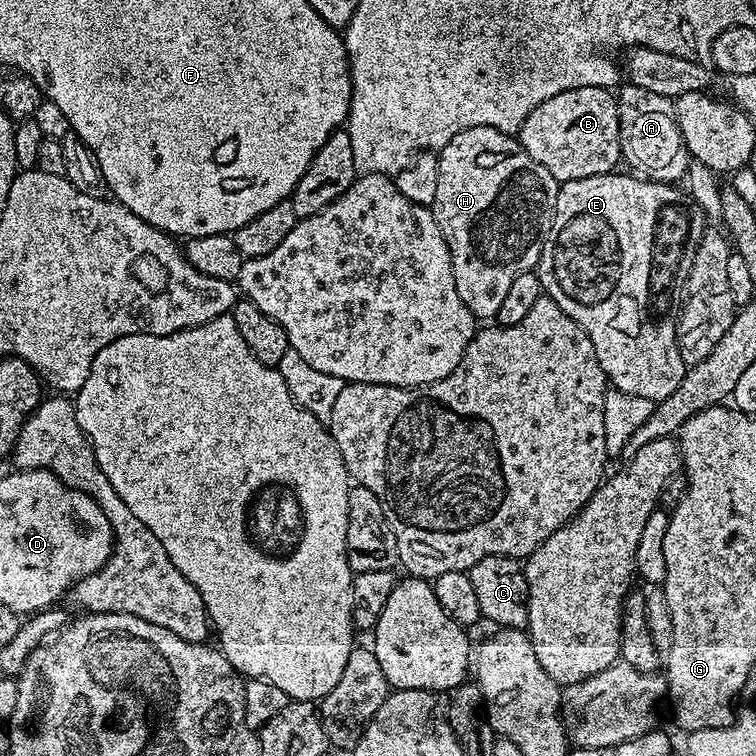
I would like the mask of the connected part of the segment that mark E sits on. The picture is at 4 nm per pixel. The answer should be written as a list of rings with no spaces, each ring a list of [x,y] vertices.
[[[617,170],[607,172],[594,178],[578,178],[577,180],[565,180],[557,187],[556,205],[552,211],[552,224],[548,228],[548,235],[544,238],[542,254],[535,266],[535,273],[540,278],[541,289],[594,342],[594,354],[598,354],[598,362],[602,366],[605,376],[608,378],[609,385],[620,392],[634,394],[638,398],[650,398],[657,402],[670,398],[674,390],[678,390],[678,382],[682,382],[686,365],[682,362],[682,354],[678,350],[676,341],[676,321],[674,319],[674,304],[672,308],[672,295],[677,295],[678,282],[682,282],[688,276],[688,271],[692,268],[692,258],[696,254],[696,243],[704,236],[706,227],[706,217],[702,209],[692,200],[688,192],[683,187],[670,184],[660,184],[656,180],[646,180],[635,174],[623,176],[623,171]]]

